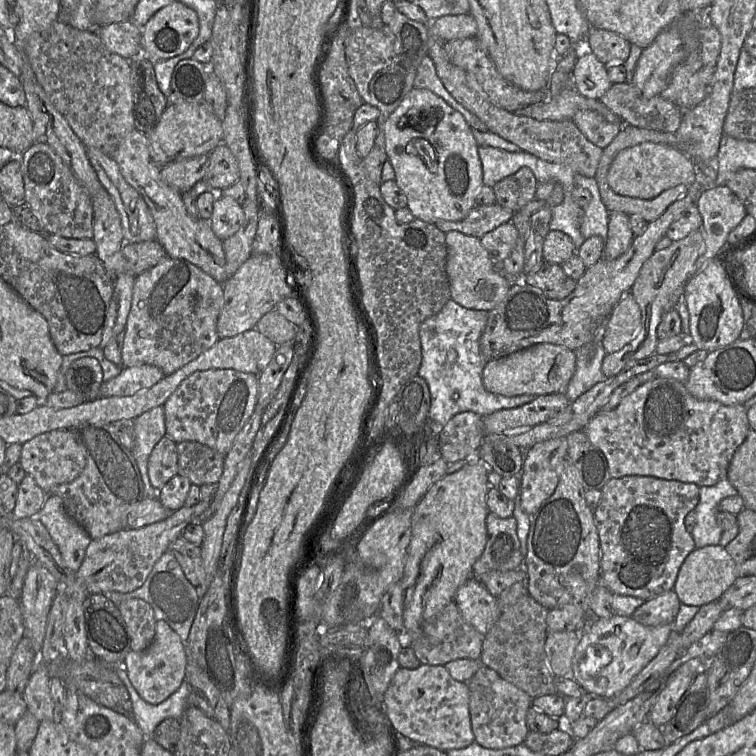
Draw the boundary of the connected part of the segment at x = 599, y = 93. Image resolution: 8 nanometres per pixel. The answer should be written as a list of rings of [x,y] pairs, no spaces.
[[[589,51],[579,56],[573,70],[573,82],[579,94],[595,100],[602,98],[612,86],[606,65]]]

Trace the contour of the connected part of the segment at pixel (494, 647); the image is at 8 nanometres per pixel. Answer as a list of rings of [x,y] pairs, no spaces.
[[[527,593],[515,604],[503,609],[497,622],[484,636],[482,643],[480,664],[497,672],[501,678],[526,692],[532,699],[557,694],[555,675],[548,666],[544,648],[548,612],[547,608]]]

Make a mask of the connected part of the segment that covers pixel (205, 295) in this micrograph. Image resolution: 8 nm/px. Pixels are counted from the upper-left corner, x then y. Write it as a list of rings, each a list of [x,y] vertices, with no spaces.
[[[167,256],[161,262],[153,266],[152,268],[144,271],[135,278],[131,308],[127,317],[126,327],[124,330],[124,341],[122,347],[122,365],[124,367],[133,367],[142,364],[148,364],[161,369],[164,376],[168,376],[181,367],[185,366],[192,360],[196,359],[200,354],[211,348],[218,340],[219,335],[217,333],[217,320],[219,313],[223,305],[223,284],[214,280],[210,275],[202,271],[199,267],[192,263],[178,258],[172,258]]]

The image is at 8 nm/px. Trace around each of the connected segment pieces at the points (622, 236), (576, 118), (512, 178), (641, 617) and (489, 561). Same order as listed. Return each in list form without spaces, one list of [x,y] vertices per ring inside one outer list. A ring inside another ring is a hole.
[[[611,212],[602,259],[614,260],[618,258],[627,251],[633,239],[634,234],[629,223],[629,215],[623,212]]]
[[[579,110],[572,117],[573,123],[594,145],[604,149],[621,131],[622,121],[608,122],[600,114],[590,110]]]
[[[522,167],[493,186],[495,204],[516,212],[535,199],[537,184],[531,170]]]
[[[674,589],[648,599],[639,606],[632,617],[646,626],[673,624],[681,602]]]
[[[492,512],[486,517],[487,542],[483,553],[473,565],[473,577],[491,570],[510,571],[523,567],[517,522],[514,516],[500,518]]]

